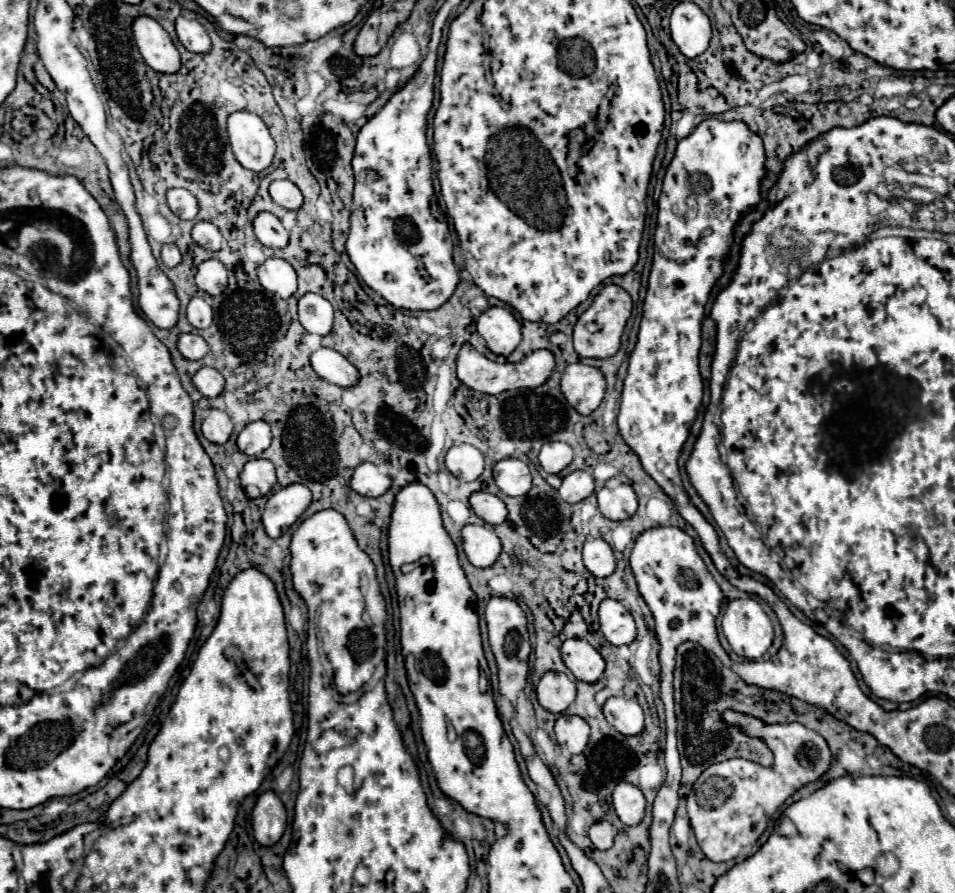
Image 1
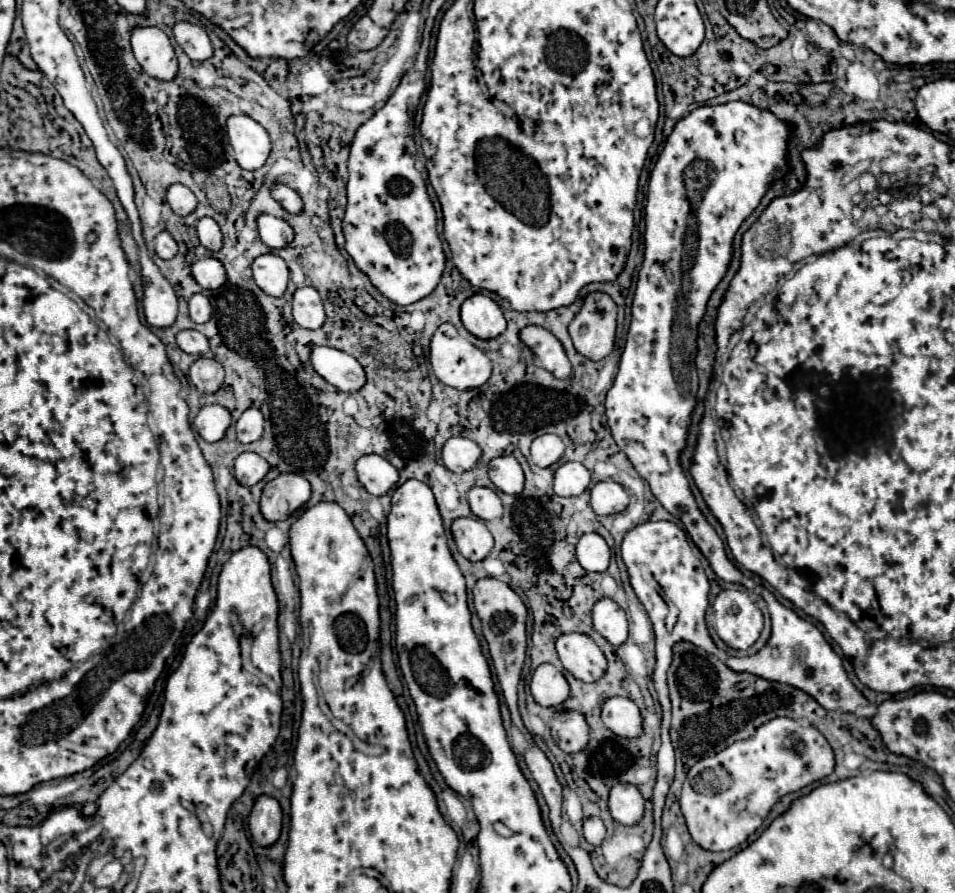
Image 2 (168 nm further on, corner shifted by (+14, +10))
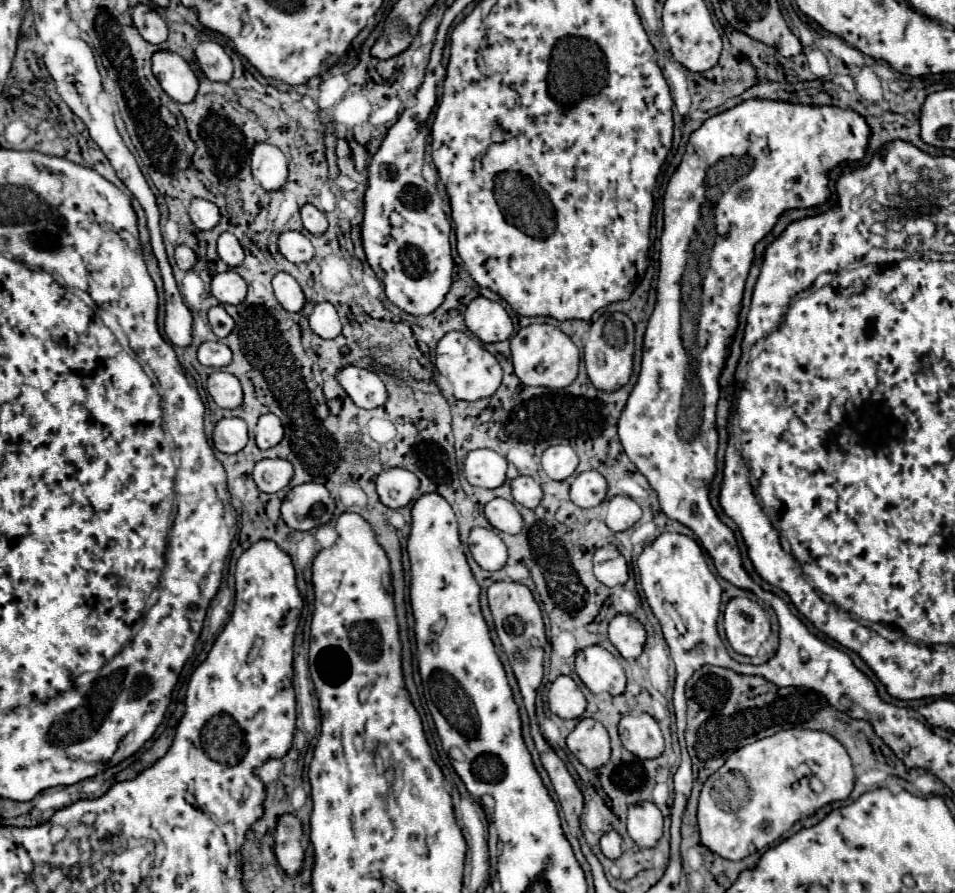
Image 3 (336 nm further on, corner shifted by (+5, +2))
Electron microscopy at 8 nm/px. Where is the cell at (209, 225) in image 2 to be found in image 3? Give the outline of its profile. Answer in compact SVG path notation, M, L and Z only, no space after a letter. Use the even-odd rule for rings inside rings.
M223 232L217 240L217 254L227 266L239 266L243 262L243 248L237 244L237 238L229 232Z

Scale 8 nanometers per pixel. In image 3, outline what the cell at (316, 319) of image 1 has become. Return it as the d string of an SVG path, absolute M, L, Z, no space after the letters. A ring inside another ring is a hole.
M329 302L315 304L309 316L309 326L321 338L335 338L341 334L341 322L339 322L337 310Z

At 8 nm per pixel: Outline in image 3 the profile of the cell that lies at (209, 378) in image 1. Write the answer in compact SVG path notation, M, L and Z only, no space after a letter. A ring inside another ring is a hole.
M215 370L207 378L207 392L221 408L237 408L243 402L243 392L239 380L223 370Z

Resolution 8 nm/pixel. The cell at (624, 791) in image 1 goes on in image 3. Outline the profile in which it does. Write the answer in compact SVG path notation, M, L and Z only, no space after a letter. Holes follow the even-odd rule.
M639 802L627 810L627 832L645 848L657 844L663 834L663 816L653 802Z

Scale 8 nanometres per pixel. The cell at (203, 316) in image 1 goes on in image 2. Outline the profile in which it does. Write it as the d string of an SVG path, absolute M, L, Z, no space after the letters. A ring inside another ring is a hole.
M194 294L188 302L188 308L190 308L190 318L196 324L204 324L212 316L212 304L204 294Z

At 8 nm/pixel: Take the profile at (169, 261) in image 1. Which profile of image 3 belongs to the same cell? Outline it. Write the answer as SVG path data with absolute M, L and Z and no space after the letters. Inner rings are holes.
M177 246L175 248L175 262L181 270L189 270L195 264L195 252L189 246Z

